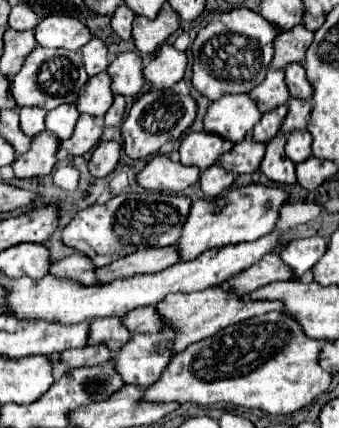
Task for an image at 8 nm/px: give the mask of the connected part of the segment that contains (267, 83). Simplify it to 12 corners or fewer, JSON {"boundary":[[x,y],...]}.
{"boundary":[[270,68],[248,96],[260,112],[286,104],[284,70]]}

